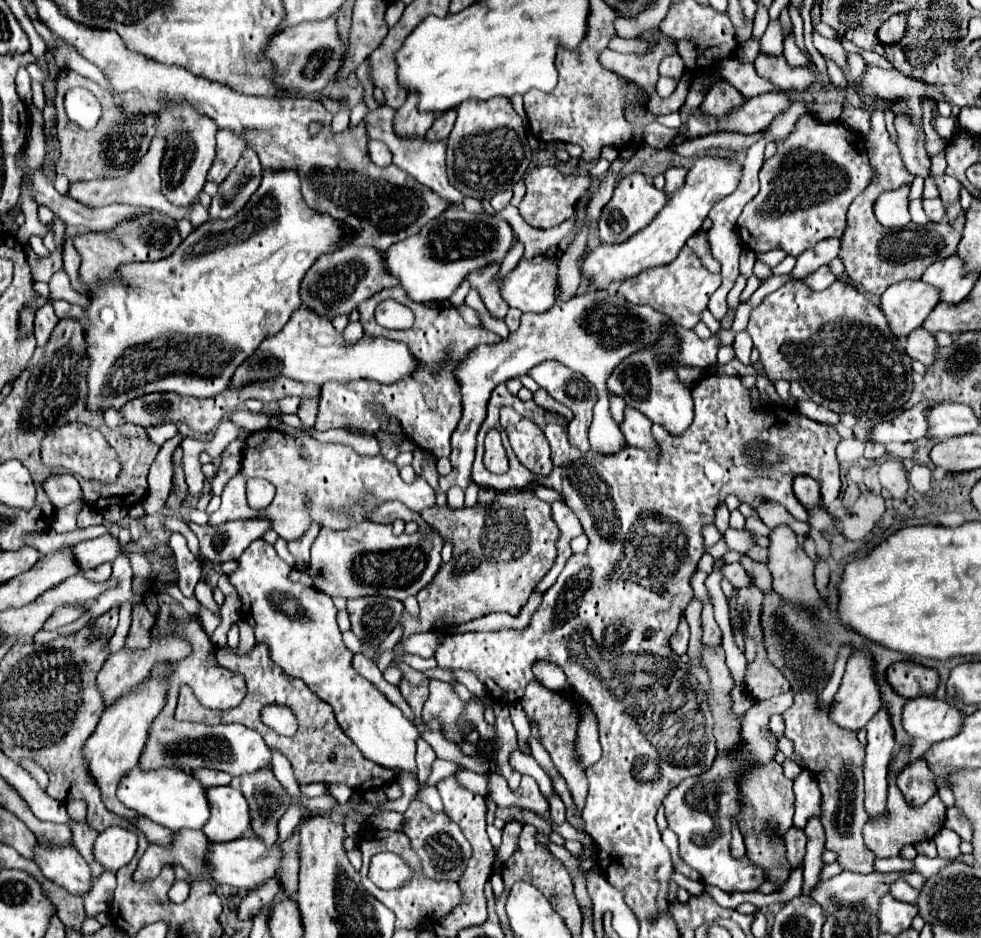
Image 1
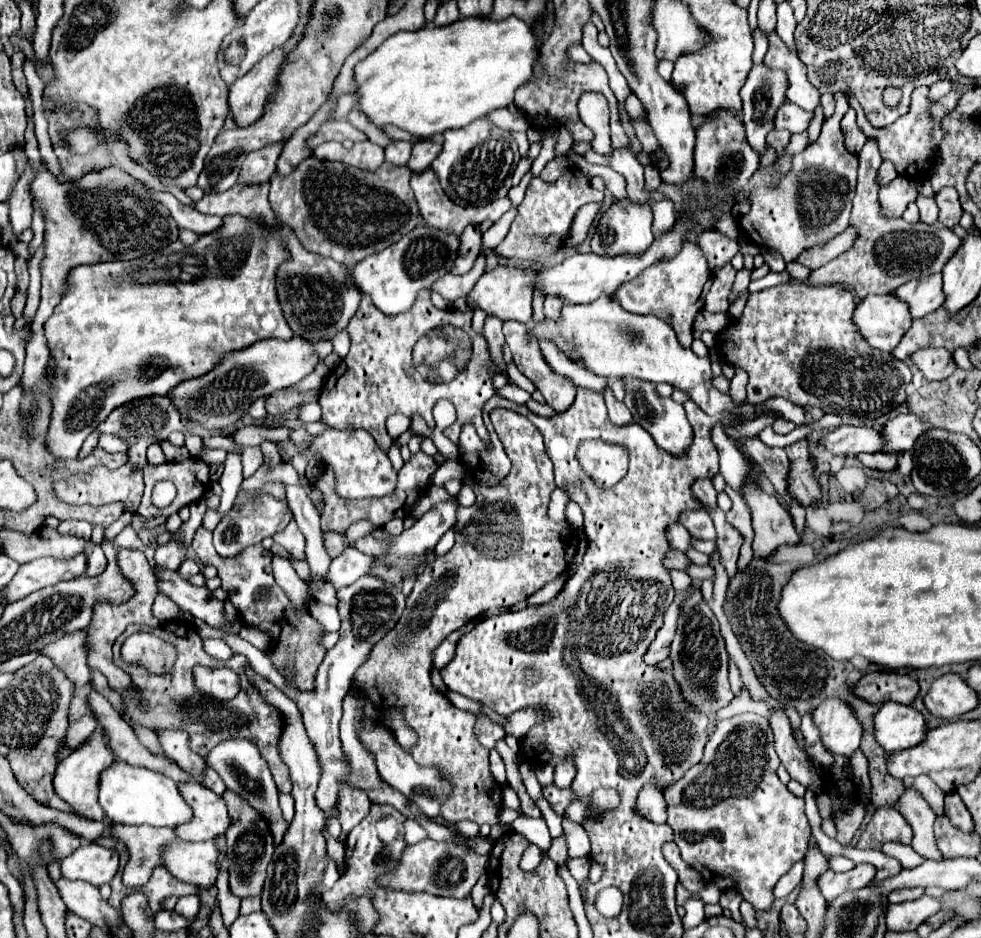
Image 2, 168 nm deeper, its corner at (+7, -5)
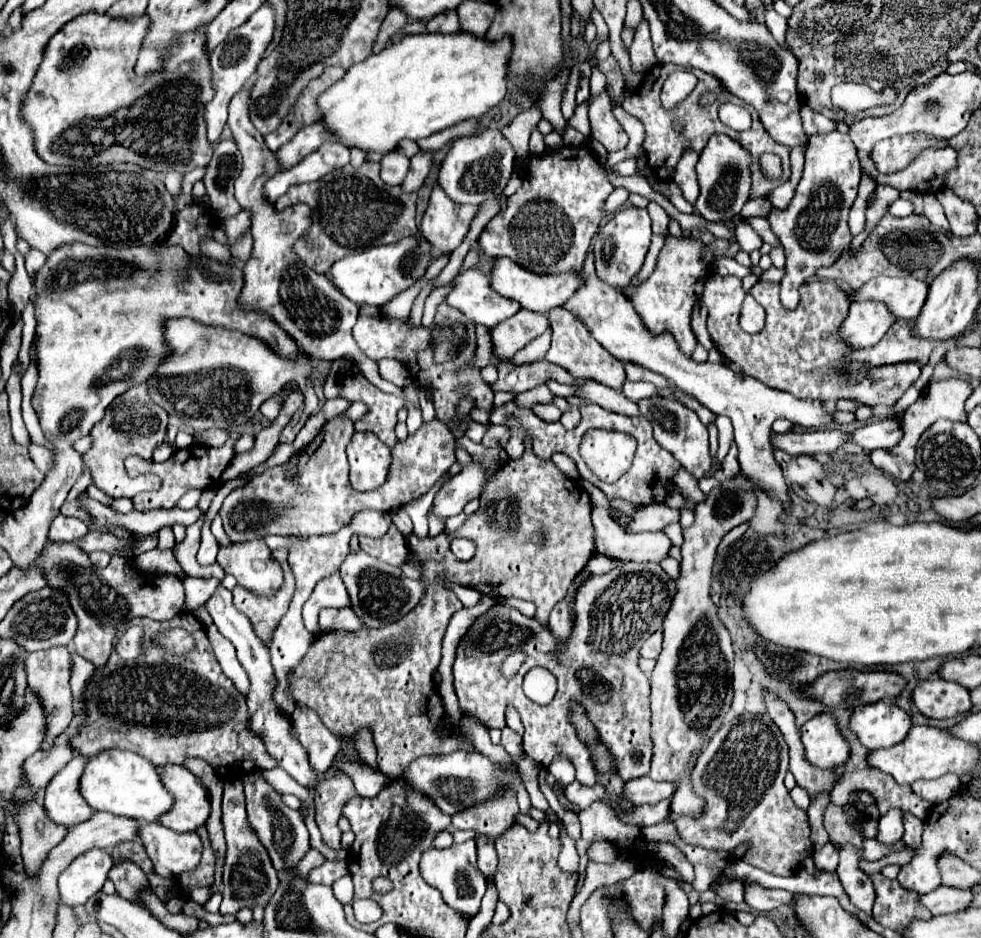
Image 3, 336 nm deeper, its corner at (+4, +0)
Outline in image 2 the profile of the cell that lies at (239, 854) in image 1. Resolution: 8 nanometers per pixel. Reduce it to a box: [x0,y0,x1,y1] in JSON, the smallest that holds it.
[163,840,217,888]

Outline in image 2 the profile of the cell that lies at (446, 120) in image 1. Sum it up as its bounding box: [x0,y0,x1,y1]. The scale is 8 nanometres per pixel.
[407,140,441,172]

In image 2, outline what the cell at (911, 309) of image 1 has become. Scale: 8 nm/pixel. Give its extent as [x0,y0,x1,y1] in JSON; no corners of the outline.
[853,294,911,352]

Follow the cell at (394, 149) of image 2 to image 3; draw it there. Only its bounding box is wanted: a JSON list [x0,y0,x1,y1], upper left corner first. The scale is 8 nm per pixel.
[380,149,408,185]

